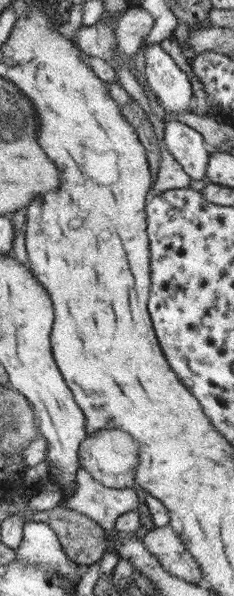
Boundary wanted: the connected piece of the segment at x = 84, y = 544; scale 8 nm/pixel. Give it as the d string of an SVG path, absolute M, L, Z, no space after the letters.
M59 503L50 510L44 510L27 516L24 523L29 520L48 523L58 535L59 543L61 543L61 547L64 547L64 552L68 558L84 567L97 563L103 557L103 554L107 552L107 530L96 521L83 515L80 511L67 509Z

